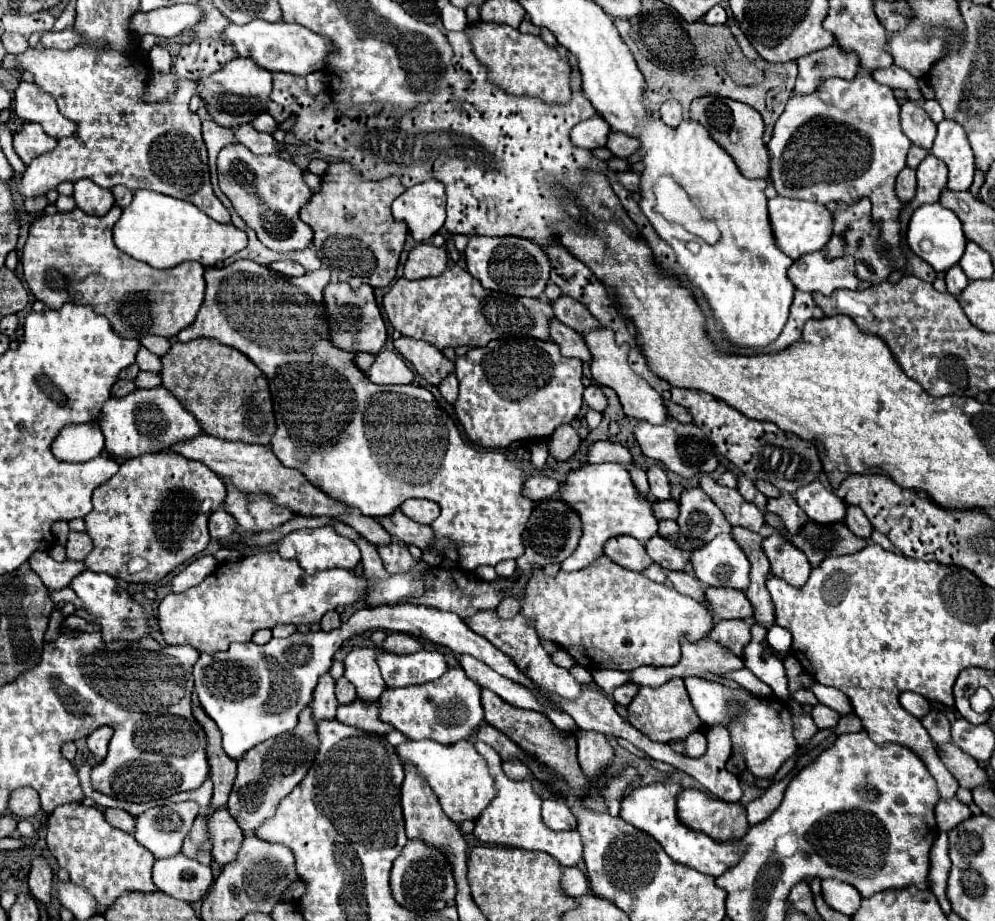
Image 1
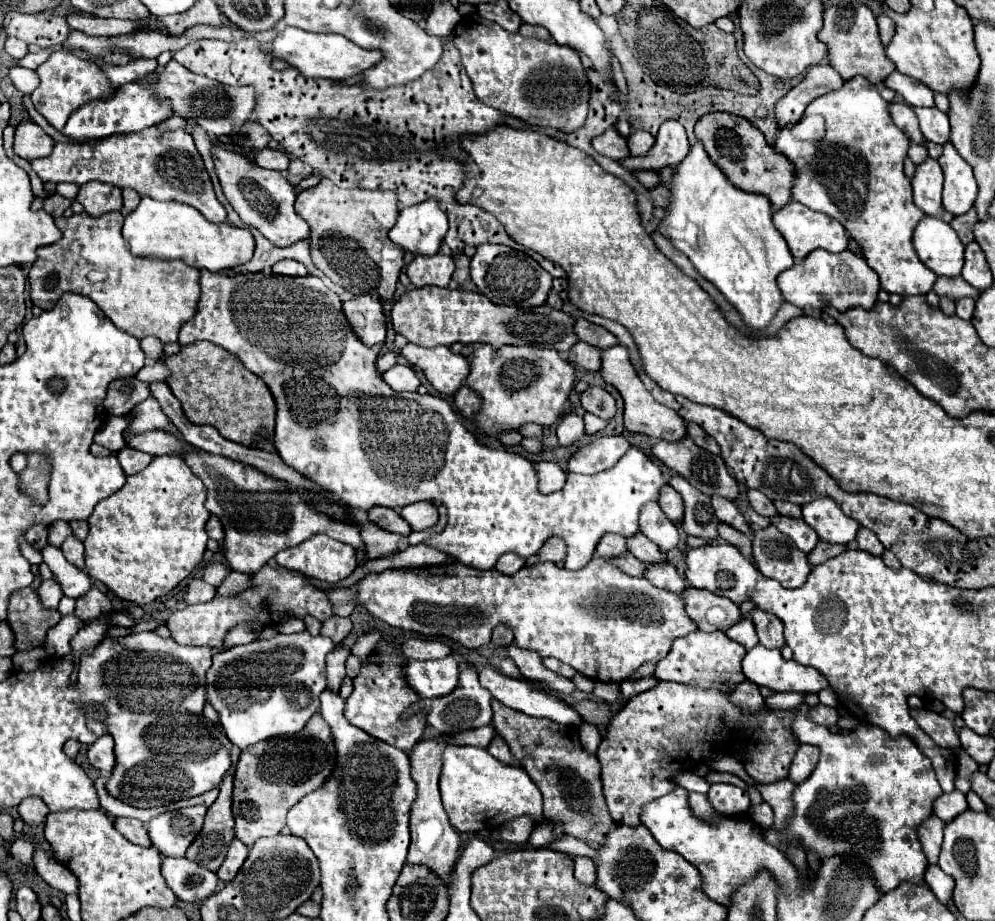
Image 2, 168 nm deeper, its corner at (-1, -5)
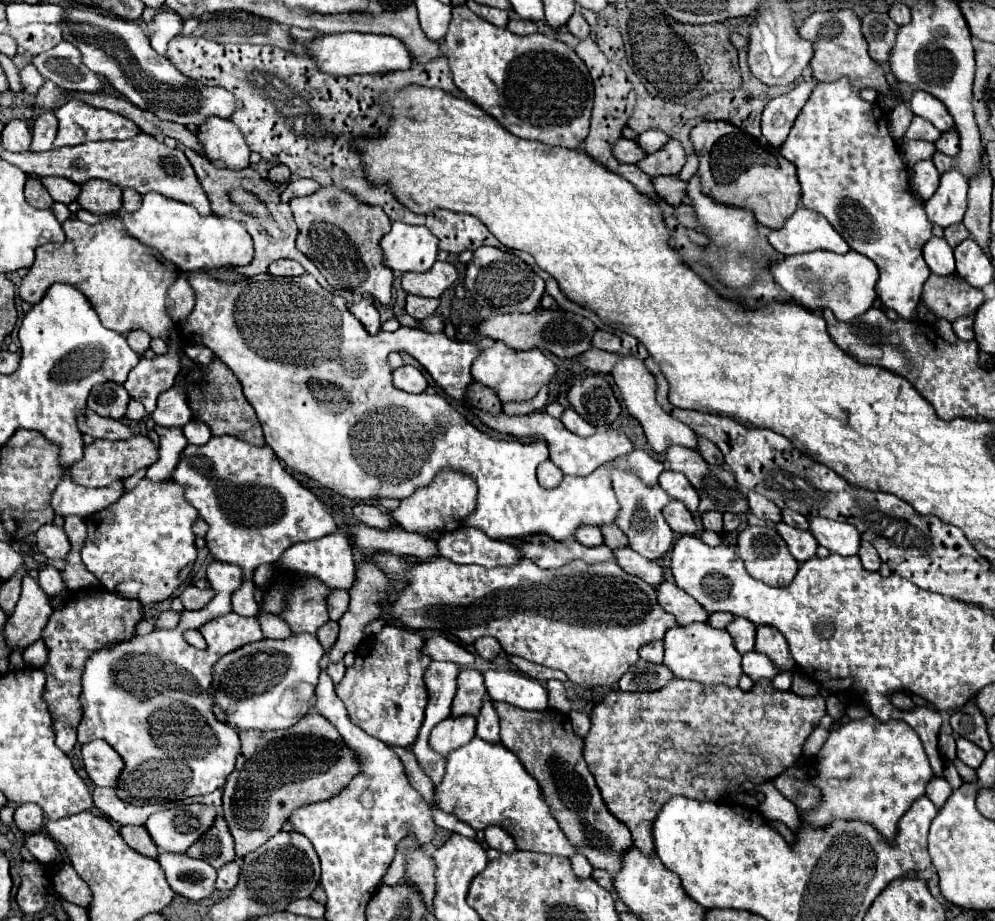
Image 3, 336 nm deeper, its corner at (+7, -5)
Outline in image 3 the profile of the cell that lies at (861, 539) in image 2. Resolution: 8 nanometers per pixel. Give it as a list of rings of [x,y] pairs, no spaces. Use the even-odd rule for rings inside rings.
[[[862,542],[862,548],[860,548],[858,556],[860,556],[862,566],[864,566],[866,570],[870,570],[870,572],[878,572],[878,570],[880,570],[880,564],[882,564],[882,562],[880,562],[880,556],[878,556],[876,548],[874,548],[870,542]]]

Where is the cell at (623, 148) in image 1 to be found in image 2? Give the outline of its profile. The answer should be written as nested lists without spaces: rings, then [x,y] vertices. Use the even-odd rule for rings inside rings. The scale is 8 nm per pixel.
[[[634,130],[628,138],[628,150],[630,150],[630,156],[646,156],[646,152],[652,148],[654,144],[654,136],[646,130]]]

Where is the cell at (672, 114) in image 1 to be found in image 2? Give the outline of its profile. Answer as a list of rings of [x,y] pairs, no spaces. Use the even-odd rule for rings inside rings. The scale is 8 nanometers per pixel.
[[[666,120],[660,126],[660,132],[656,134],[654,152],[644,158],[626,158],[618,160],[628,170],[660,170],[662,166],[674,166],[680,164],[686,156],[690,144],[686,138],[686,130],[678,120]]]

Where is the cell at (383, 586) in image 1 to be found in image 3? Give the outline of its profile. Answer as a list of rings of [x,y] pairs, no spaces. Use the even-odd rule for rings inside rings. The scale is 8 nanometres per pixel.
[[[214,436],[204,446],[188,446],[174,470],[174,480],[184,486],[186,500],[210,526],[206,532],[210,554],[244,570],[246,584],[232,594],[232,610],[240,616],[258,614],[252,572],[260,564],[274,564],[286,548],[338,528],[326,504],[296,480],[266,444],[254,446],[234,436]]]

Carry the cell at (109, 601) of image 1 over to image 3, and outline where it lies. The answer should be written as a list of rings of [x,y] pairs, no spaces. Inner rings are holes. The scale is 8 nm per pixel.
[[[44,566],[40,570],[40,576],[38,576],[38,584],[40,588],[48,594],[48,596],[56,596],[56,594],[62,594],[64,592],[64,582],[62,582],[62,576],[56,568],[52,566]]]

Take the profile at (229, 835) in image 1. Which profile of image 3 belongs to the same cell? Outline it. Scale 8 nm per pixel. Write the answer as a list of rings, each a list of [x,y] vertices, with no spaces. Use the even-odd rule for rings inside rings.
[[[230,862],[230,864],[222,866],[222,868],[218,870],[216,888],[218,888],[220,892],[232,890],[232,888],[236,886],[236,882],[238,882],[238,876],[240,876],[240,866],[238,866],[236,862]]]

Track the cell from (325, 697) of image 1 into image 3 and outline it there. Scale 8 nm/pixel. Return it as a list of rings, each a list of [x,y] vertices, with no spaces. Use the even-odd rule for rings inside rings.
[[[364,558],[358,566],[358,572],[356,572],[356,582],[354,586],[348,590],[350,594],[350,606],[348,610],[344,612],[344,616],[338,620],[340,624],[340,636],[336,640],[336,644],[332,646],[332,650],[328,652],[328,658],[330,662],[340,662],[344,658],[346,652],[350,650],[356,650],[356,646],[362,642],[364,638],[364,628],[378,620],[380,614],[382,614],[382,604],[388,602],[388,590],[390,590],[390,578],[370,560],[370,558]]]

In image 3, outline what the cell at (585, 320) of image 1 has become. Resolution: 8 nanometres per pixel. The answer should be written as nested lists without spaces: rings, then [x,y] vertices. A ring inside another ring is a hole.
[[[598,332],[598,336],[594,336],[594,348],[606,350],[606,352],[622,352],[622,340],[616,334],[610,332]]]

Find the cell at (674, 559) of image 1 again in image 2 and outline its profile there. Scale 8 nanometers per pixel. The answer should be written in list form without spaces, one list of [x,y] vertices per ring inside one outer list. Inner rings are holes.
[[[638,534],[630,540],[626,540],[626,544],[630,544],[630,552],[646,564],[666,562],[666,554],[662,554],[662,550],[652,540],[648,540],[644,534]]]

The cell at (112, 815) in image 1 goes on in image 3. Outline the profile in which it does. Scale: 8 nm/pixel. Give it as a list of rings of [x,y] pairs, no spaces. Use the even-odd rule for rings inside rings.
[[[122,826],[120,828],[120,836],[136,852],[140,852],[140,854],[144,854],[148,858],[156,858],[158,856],[158,848],[156,848],[154,840],[150,838],[150,834],[148,834],[148,830],[144,826]]]

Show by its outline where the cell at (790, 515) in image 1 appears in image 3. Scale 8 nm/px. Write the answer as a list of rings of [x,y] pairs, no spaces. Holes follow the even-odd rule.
[[[784,522],[776,524],[776,530],[778,530],[778,534],[784,538],[784,542],[788,544],[790,554],[792,554],[798,562],[804,562],[804,560],[808,560],[808,558],[812,558],[812,556],[816,554],[818,542],[816,542],[816,538],[814,538],[810,532],[792,528],[792,526],[784,524]]]

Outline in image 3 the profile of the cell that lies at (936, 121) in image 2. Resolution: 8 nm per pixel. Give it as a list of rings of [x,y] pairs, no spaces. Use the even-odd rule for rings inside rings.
[[[914,116],[914,120],[912,120],[910,128],[906,130],[900,144],[904,144],[908,140],[918,140],[918,138],[934,142],[934,136],[940,136],[940,132],[928,120],[922,120],[920,116]]]

